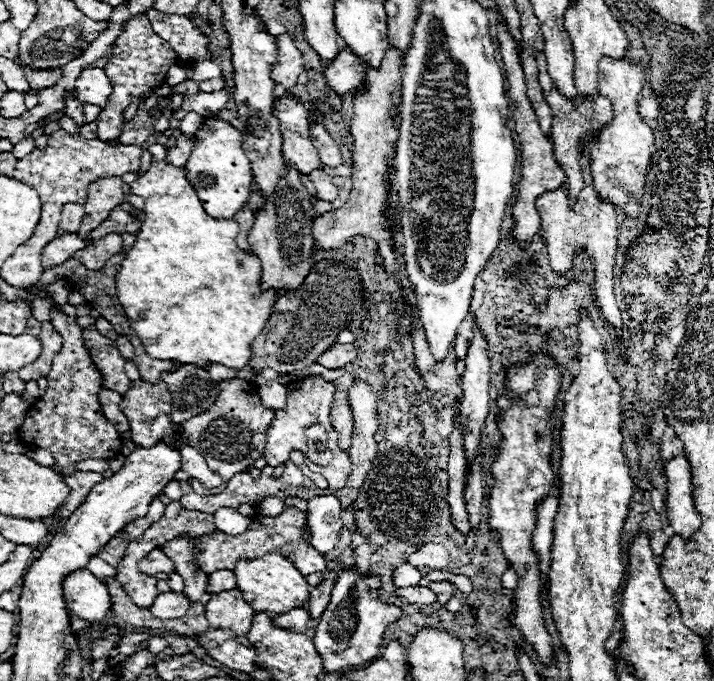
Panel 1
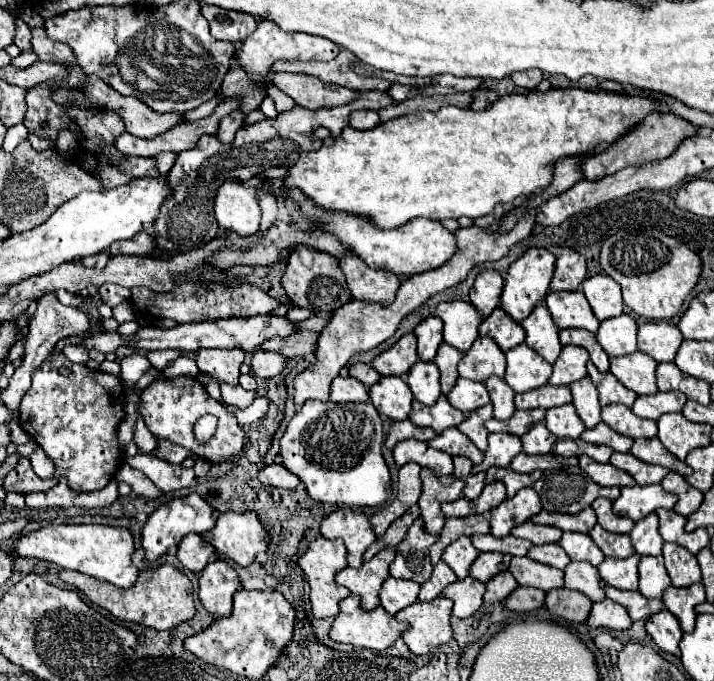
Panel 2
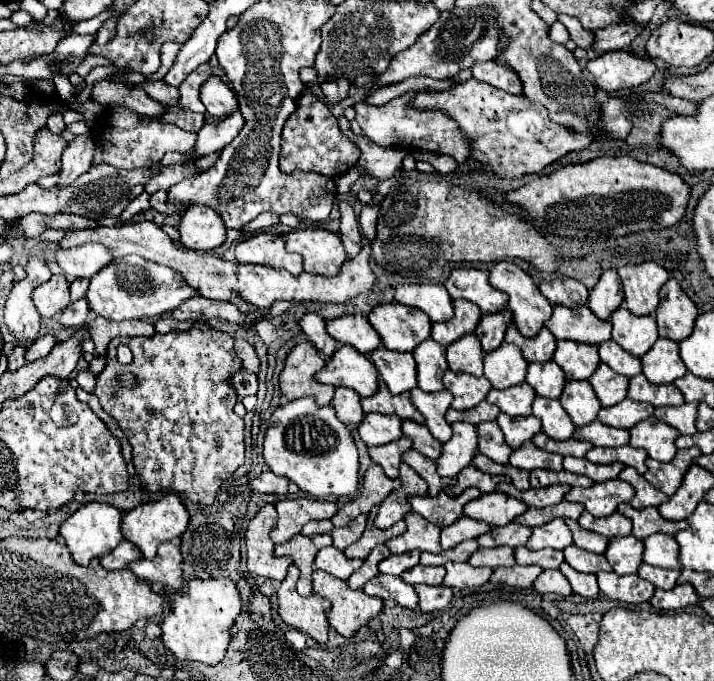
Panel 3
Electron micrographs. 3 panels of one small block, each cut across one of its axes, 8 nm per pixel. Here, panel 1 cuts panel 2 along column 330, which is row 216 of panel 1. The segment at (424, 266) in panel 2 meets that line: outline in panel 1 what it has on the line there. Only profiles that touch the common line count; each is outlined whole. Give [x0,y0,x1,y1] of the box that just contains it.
[186,118,254,220]

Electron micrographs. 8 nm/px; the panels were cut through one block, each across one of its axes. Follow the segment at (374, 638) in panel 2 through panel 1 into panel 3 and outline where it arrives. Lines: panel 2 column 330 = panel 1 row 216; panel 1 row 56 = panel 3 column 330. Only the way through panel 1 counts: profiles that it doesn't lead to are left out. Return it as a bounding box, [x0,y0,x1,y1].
[278,564,332,644]

